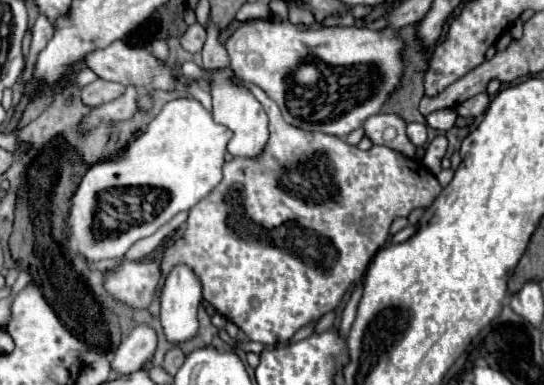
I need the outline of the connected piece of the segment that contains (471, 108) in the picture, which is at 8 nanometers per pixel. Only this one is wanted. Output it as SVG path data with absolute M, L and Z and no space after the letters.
M480 93L480 95L476 95L476 97L472 97L472 99L464 101L464 103L460 103L456 111L462 117L478 117L478 115L482 115L486 111L488 103L490 103L490 97L486 93Z

